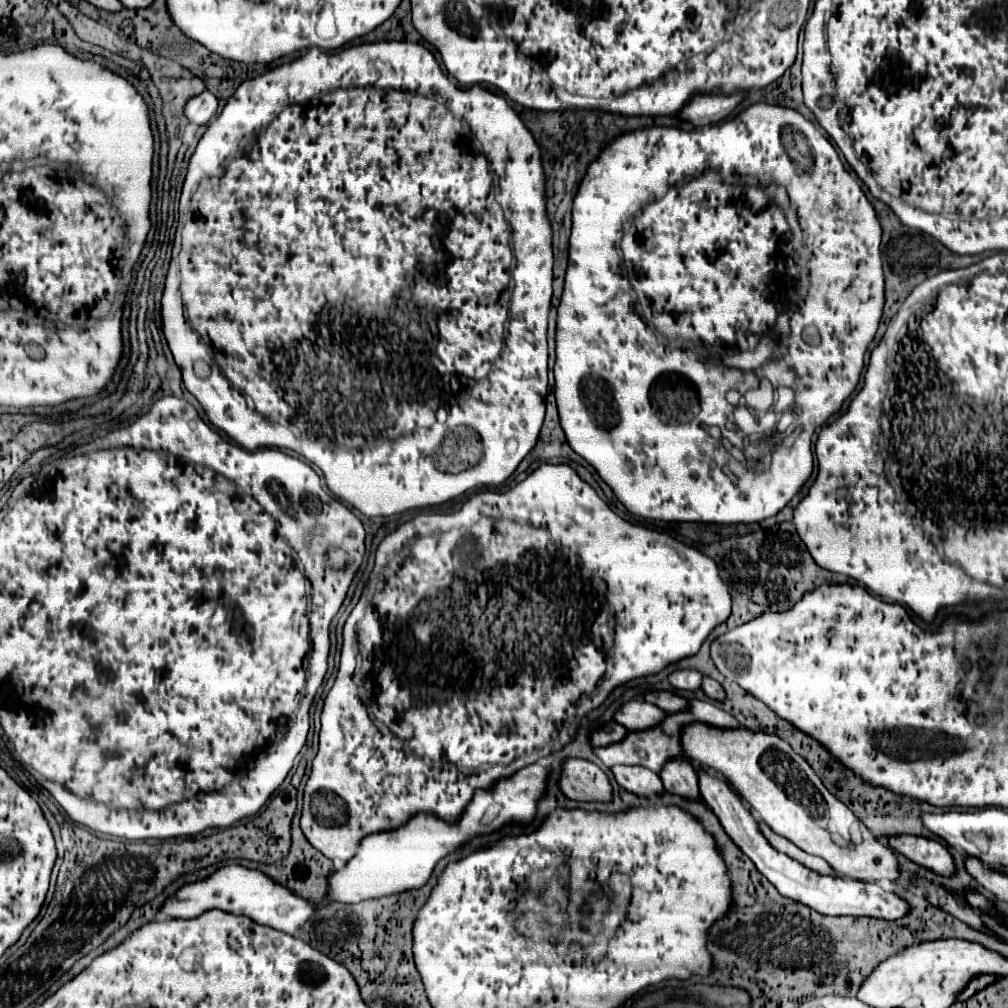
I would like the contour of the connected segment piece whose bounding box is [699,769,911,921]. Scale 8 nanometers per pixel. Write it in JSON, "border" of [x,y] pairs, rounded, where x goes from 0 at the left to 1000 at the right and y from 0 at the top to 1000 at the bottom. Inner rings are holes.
{"border":[[[697,763],[693,767],[693,781],[695,781],[697,795],[707,803],[715,820],[721,824],[721,828],[727,832],[727,836],[739,848],[743,848],[743,852],[749,856],[749,860],[765,874],[765,878],[775,888],[779,888],[791,896],[797,896],[797,898],[805,900],[807,904],[813,904],[814,908],[826,908],[826,910],[846,908],[846,910],[866,910],[866,912],[876,912],[876,914],[890,914],[890,912],[896,912],[904,904],[904,898],[896,890],[876,884],[870,876],[846,874],[846,872],[838,872],[838,870],[836,872],[818,870],[818,868],[813,868],[813,866],[801,862],[799,858],[791,856],[789,852],[783,852],[781,848],[769,844],[761,836],[761,832],[753,826],[751,814],[747,813],[745,805],[737,799],[737,795],[725,785],[725,781],[719,775],[711,773],[701,763]]]}

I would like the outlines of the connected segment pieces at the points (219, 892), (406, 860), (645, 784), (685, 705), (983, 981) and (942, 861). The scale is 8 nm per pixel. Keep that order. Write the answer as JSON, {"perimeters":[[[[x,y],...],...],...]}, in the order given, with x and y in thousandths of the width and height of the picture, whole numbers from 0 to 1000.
{"perimeters":[[[[239,858],[221,860],[203,874],[195,874],[195,876],[180,880],[176,888],[164,896],[162,906],[170,908],[172,912],[174,910],[193,912],[209,902],[225,904],[229,908],[241,908],[257,918],[265,918],[287,928],[297,928],[297,920],[313,906],[313,898],[309,898],[307,894],[295,890],[285,880],[279,880],[277,876],[273,876],[269,870],[261,868],[259,864],[243,862]]],[[[525,759],[509,771],[493,775],[487,785],[471,785],[457,814],[449,818],[432,809],[414,809],[408,816],[396,822],[364,828],[358,834],[352,852],[326,870],[328,892],[336,896],[358,896],[362,892],[376,892],[420,880],[439,850],[463,838],[471,830],[487,828],[501,818],[525,818],[533,809],[535,795],[543,787],[545,769],[545,761]]],[[[614,759],[614,761],[608,761],[606,765],[608,765],[612,777],[632,791],[644,793],[644,791],[656,791],[660,787],[654,769],[644,763]]],[[[650,686],[650,688],[642,688],[640,689],[642,695],[646,695],[648,699],[656,701],[658,705],[662,707],[674,707],[674,705],[682,705],[684,703],[684,695],[674,691],[674,689],[668,689],[668,688],[662,688],[662,686]]],[[[971,967],[971,969],[963,971],[963,975],[955,981],[955,985],[951,987],[951,991],[949,991],[949,993],[957,993],[957,991],[961,991],[967,983],[971,983],[971,981],[979,979],[979,975],[985,975],[987,971],[989,971],[989,967]]],[[[884,828],[880,830],[880,838],[886,844],[898,848],[902,854],[934,870],[945,870],[949,864],[939,840],[928,832],[920,832],[914,828]]]]}

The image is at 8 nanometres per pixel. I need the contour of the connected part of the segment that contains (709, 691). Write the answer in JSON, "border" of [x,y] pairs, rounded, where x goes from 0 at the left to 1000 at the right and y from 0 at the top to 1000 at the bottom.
{"border":[[[699,672],[697,674],[697,686],[701,691],[709,693],[709,695],[719,695],[719,684],[709,676],[709,674],[703,674]]]}

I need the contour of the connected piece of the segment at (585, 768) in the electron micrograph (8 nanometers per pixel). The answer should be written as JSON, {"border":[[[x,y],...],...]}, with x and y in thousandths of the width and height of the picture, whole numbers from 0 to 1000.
{"border":[[[578,753],[561,755],[557,785],[568,795],[580,795],[580,797],[608,795],[608,781],[602,769],[592,759]]]}

